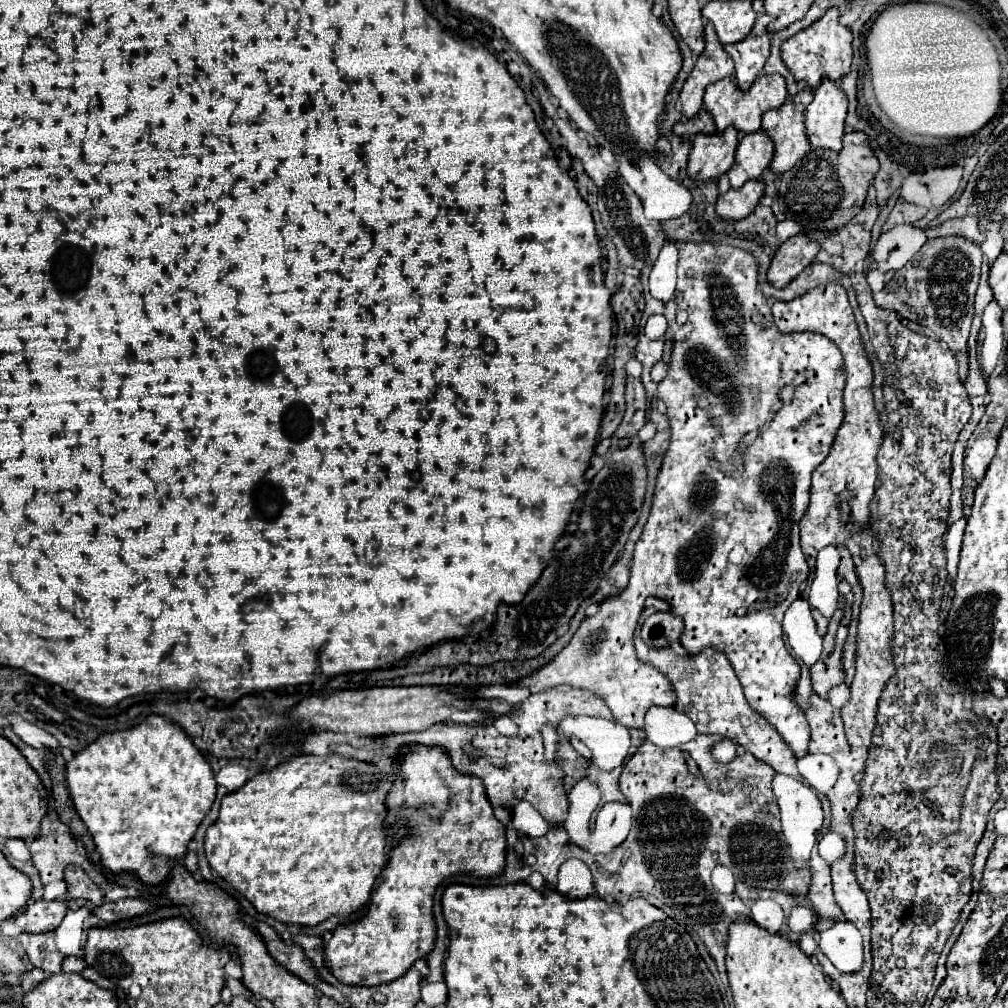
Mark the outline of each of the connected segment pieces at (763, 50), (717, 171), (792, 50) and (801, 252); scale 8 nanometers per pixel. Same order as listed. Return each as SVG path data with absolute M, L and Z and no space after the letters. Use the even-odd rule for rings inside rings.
M759 15L749 37L745 37L739 43L725 45L725 51L735 61L735 79L739 83L739 89L743 91L751 87L751 83L763 71L765 61L769 59L771 51L771 35L767 31L769 21L771 21L769 15Z
M727 127L721 133L705 135L699 133L693 141L691 157L689 157L689 177L695 181L719 179L733 165L735 149L737 149L737 129Z
M831 7L821 17L821 21L815 21L809 29L803 29L799 35L793 35L783 43L781 59L785 61L785 65L789 65L797 81L805 81L809 87L815 89L825 75L829 75L831 81L841 81L841 77L849 73L853 59L851 41L851 31L839 23L839 9Z
M795 235L787 239L769 267L769 281L777 287L789 285L807 265L813 263L819 253L819 243L807 235Z

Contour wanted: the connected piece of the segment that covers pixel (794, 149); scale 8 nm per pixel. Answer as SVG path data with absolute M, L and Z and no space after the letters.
M805 87L789 101L785 101L779 109L771 109L763 115L763 131L775 143L775 157L771 161L771 169L775 173L789 171L811 149L803 125L805 107L811 101L813 91Z

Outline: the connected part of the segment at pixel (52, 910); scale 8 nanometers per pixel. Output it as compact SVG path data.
M33 901L29 909L17 915L17 925L29 933L47 933L61 925L69 907L63 901Z

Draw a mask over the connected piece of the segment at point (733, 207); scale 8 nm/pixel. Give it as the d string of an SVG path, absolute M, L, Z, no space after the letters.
M761 179L747 181L741 189L729 189L717 199L717 213L729 221L747 217L765 193L765 183Z

